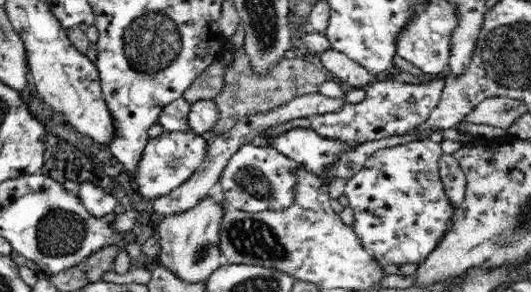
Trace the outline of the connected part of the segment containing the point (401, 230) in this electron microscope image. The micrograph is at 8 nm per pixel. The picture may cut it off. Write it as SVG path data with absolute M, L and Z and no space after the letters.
M434 140L411 141L403 145L393 145L371 154L363 169L346 180L344 194L354 212L351 226L369 254L374 255L382 266L396 264L419 264L439 245L448 227L452 224L454 209L446 198L440 178L439 159L444 153L440 143Z

